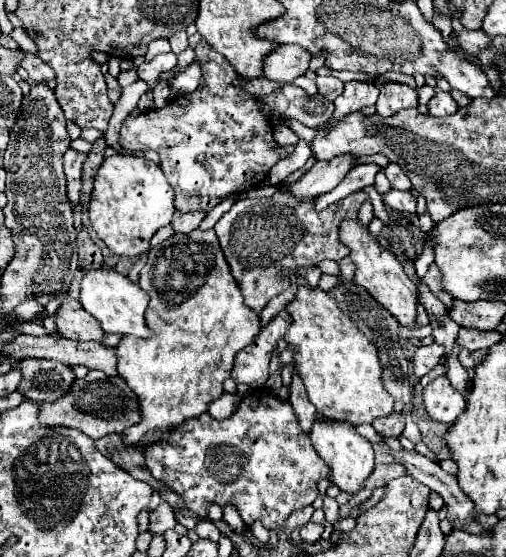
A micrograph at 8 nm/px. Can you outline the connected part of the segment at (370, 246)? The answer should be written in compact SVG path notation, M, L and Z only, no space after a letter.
M345 221L341 223L341 241L351 249L351 259L357 265L357 271L353 275L353 283L357 287L363 287L381 307L385 307L401 327L415 327L417 319L417 287L415 283L405 275L403 265L395 259L393 253L383 249L379 241L369 233L367 227L363 227L359 221Z

